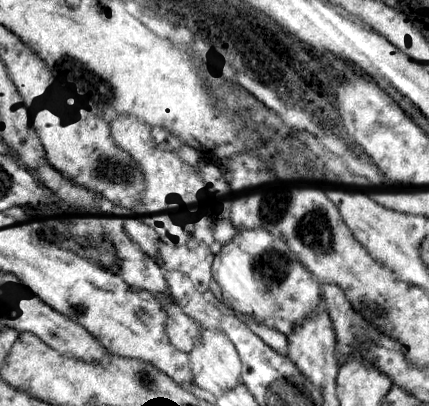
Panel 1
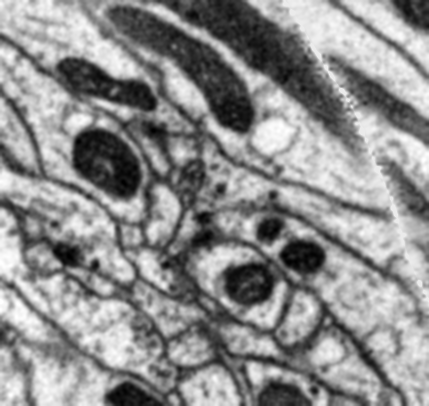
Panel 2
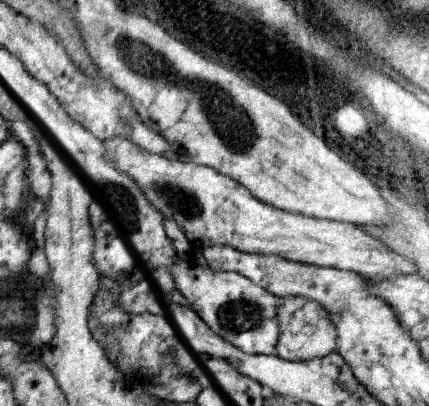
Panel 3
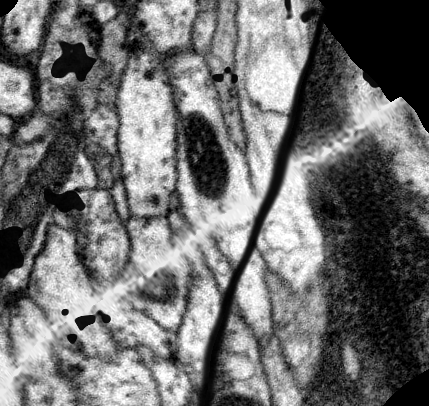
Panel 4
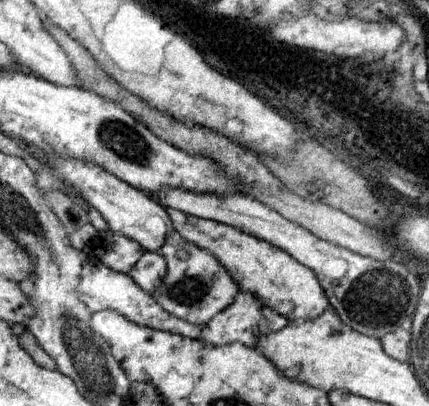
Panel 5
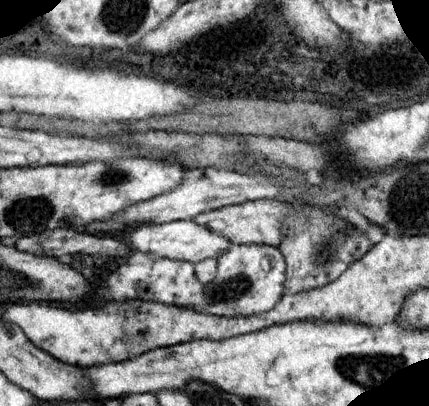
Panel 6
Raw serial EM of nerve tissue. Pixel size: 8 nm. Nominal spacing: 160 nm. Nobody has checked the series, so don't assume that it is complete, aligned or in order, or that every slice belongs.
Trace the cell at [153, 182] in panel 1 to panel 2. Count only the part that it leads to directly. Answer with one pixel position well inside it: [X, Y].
[165, 206]

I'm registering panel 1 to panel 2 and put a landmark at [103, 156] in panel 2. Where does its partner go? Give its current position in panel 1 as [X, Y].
[116, 172]

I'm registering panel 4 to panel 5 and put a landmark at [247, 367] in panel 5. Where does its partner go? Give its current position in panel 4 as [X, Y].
[136, 375]

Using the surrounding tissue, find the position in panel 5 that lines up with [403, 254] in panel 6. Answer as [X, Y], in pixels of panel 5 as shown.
[339, 340]

